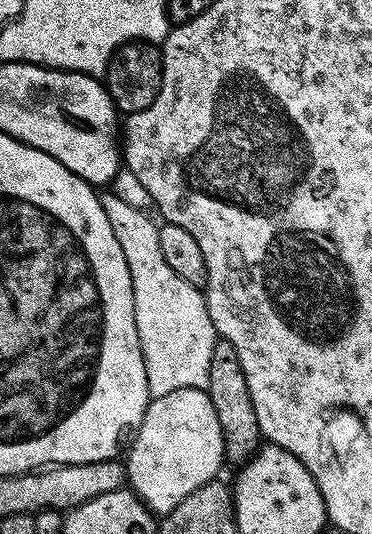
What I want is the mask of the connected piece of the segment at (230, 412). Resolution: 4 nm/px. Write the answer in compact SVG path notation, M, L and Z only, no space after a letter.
M216 340L213 356L209 361L209 383L206 390L217 413L218 423L221 424L224 458L230 464L233 462L239 465L246 462L258 448L257 439L260 440L261 434L253 401L249 396L248 383L241 370L240 359L237 358L233 345L228 341Z

